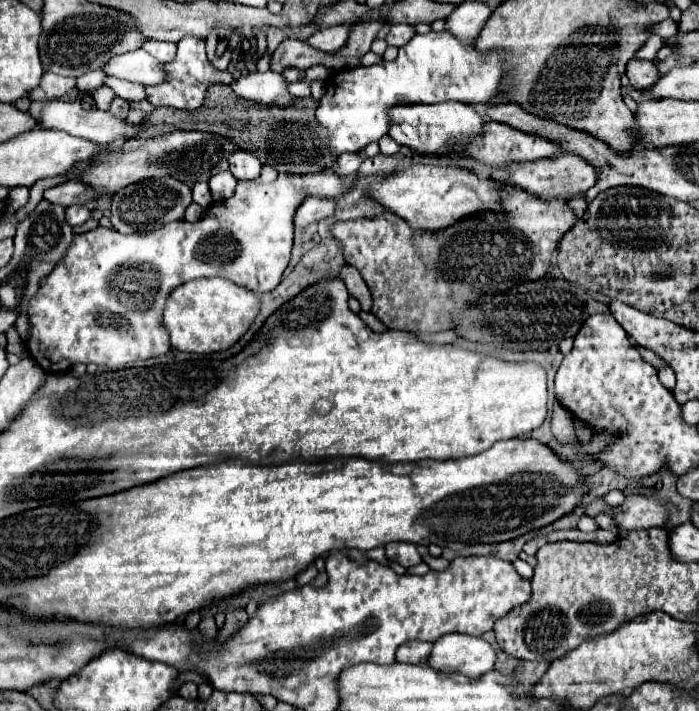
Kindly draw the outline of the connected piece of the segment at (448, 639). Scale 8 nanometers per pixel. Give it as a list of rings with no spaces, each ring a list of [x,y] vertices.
[[[448,633],[434,641],[430,663],[438,671],[452,671],[466,677],[480,677],[494,669],[496,651],[488,641],[464,633]]]

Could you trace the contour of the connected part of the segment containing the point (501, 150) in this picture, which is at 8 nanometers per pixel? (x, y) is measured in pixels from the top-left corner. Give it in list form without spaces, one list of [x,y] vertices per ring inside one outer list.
[[[488,121],[486,123],[486,139],[478,143],[478,151],[474,151],[474,159],[484,161],[486,165],[510,163],[510,159],[540,159],[552,157],[562,151],[562,145],[532,133],[518,131],[506,123]]]

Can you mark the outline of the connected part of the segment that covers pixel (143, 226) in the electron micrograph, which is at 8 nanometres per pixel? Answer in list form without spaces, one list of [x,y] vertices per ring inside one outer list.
[[[162,177],[162,179],[146,179],[132,183],[124,189],[120,189],[116,195],[112,195],[112,215],[110,221],[116,231],[120,233],[144,233],[144,231],[156,231],[158,227],[178,221],[184,217],[186,207],[192,203],[192,191],[186,183],[174,179],[174,177]]]

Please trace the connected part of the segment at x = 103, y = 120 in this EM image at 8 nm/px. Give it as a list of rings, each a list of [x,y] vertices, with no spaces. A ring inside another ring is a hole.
[[[50,101],[42,109],[42,117],[38,119],[38,127],[42,129],[60,129],[76,137],[84,137],[96,141],[98,145],[108,145],[116,137],[132,137],[138,131],[138,125],[130,125],[126,119],[116,119],[108,111],[90,109],[84,111],[80,101]]]

